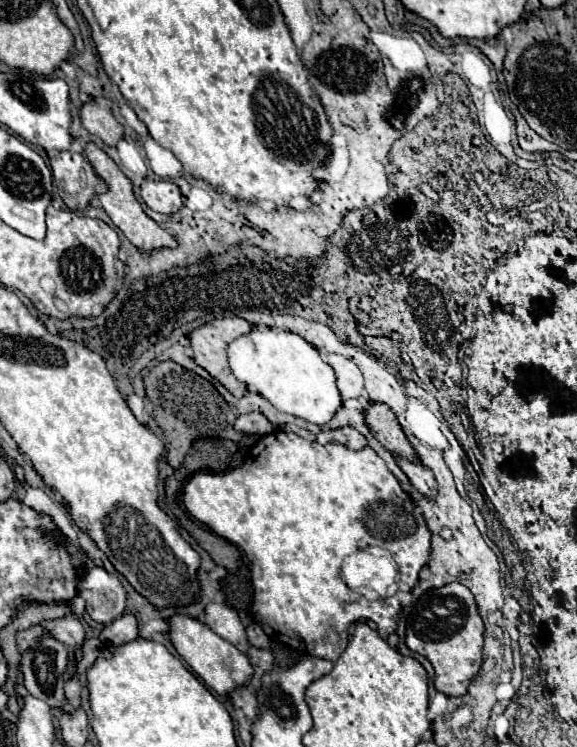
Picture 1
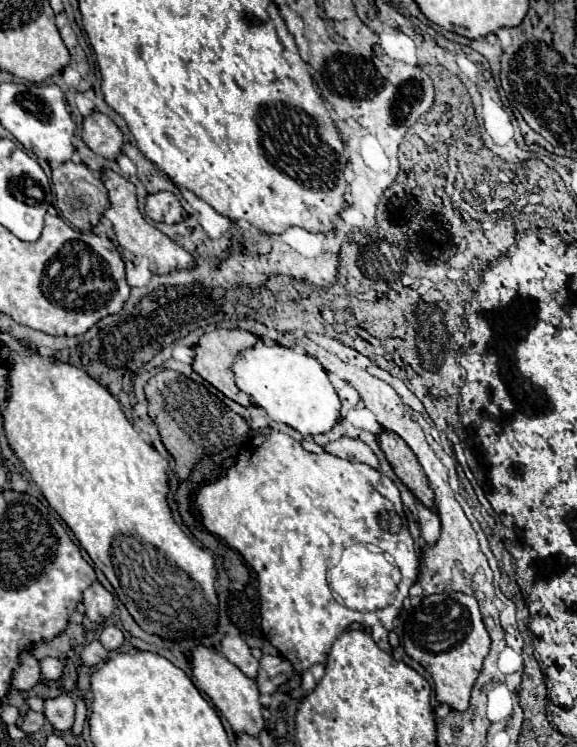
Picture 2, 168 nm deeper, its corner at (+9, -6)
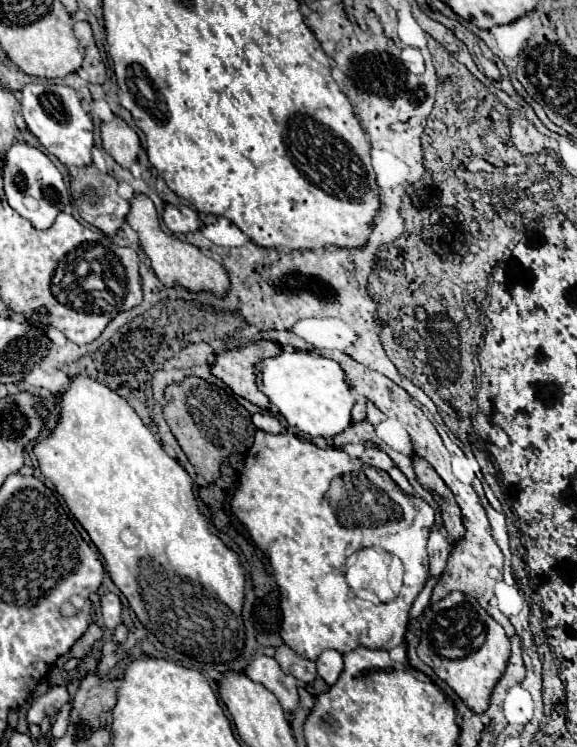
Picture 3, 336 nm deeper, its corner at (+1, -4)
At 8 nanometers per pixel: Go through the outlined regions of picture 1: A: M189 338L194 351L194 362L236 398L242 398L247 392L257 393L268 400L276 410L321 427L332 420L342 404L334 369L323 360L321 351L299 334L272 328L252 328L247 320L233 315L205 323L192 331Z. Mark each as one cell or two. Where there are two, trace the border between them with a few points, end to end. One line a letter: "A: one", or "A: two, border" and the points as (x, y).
A: two, border (252, 329), (236, 337), (226, 348), (226, 360), (231, 372), (246, 386), (248, 391)

